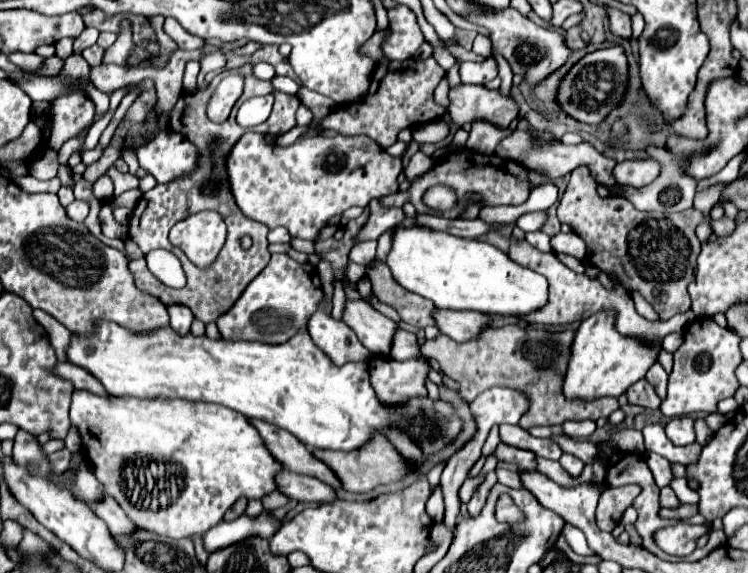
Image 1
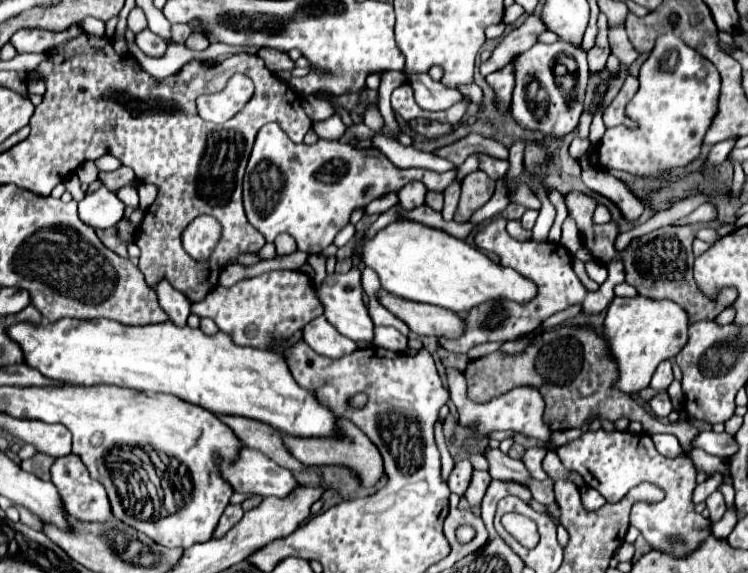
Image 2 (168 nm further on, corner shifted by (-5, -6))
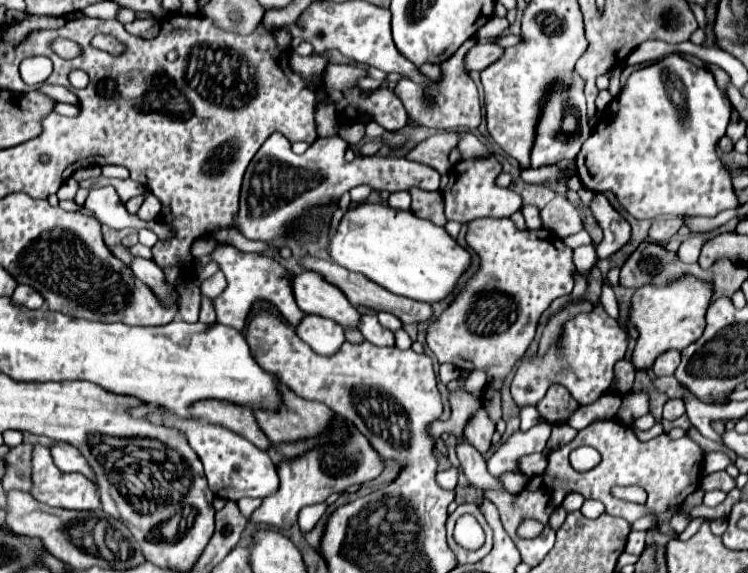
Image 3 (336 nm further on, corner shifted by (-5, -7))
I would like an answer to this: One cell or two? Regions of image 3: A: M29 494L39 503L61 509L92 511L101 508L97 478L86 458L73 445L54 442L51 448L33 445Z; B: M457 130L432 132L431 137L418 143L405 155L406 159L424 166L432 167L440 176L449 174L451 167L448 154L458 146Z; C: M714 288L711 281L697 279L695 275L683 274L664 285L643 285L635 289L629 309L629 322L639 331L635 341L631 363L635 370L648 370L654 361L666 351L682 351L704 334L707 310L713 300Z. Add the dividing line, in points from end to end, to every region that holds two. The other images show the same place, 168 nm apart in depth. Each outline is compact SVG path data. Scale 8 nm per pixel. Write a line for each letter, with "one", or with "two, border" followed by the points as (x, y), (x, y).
A: two, border (50, 448), (52, 460), (61, 470), (79, 472), (96, 484)
B: one
C: one

